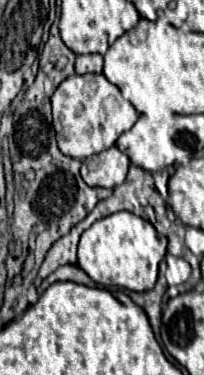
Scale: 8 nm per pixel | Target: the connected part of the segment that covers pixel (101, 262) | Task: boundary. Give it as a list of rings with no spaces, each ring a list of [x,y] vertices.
[[[119,211],[95,221],[83,231],[78,243],[77,265],[99,285],[149,291],[158,279],[159,263],[166,255],[167,244],[167,238],[159,235],[149,221],[129,211]]]

